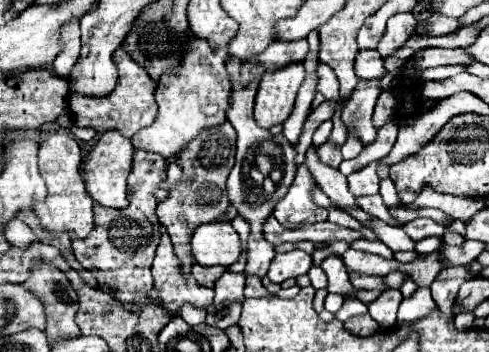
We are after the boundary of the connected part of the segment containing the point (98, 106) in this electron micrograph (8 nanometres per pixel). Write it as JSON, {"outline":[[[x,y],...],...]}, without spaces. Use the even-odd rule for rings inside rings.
{"outline":[[[121,48],[113,54],[113,62],[119,70],[119,78],[117,78],[117,86],[111,94],[85,96],[79,92],[71,92],[67,98],[67,106],[73,114],[75,126],[93,128],[95,132],[107,132],[111,128],[119,128],[119,132],[123,132],[127,138],[131,138],[137,130],[153,124],[153,120],[157,116],[157,104],[153,98],[157,84],[147,76],[147,72],[143,72],[143,68],[139,68],[139,64],[135,64],[131,58],[127,58],[127,52],[121,52]]]}

